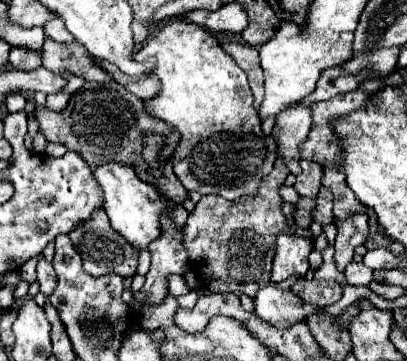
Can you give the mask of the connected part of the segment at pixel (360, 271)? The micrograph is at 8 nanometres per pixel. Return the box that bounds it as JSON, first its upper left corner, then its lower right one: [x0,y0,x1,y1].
[344,263,372,287]

